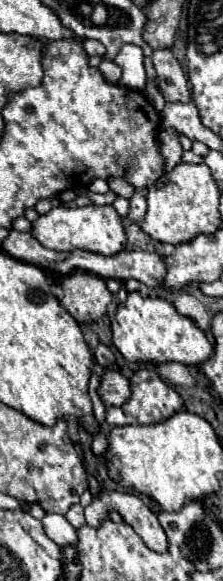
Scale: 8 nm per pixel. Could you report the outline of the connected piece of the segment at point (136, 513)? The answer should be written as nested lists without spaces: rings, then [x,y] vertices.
[[[108,492],[106,494],[106,510],[116,510],[130,524],[136,534],[146,542],[148,548],[156,552],[166,552],[168,542],[162,526],[158,524],[156,514],[136,496],[124,492]]]

